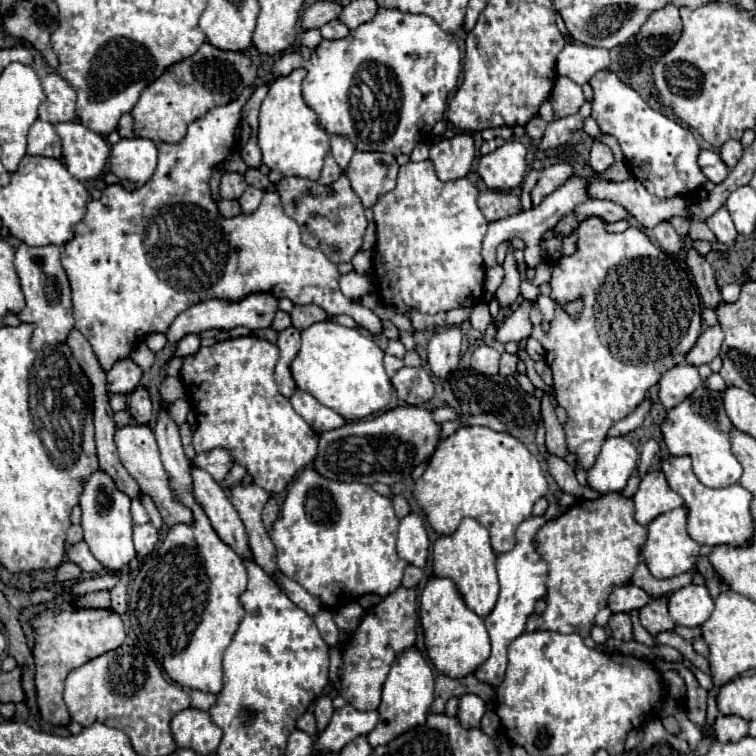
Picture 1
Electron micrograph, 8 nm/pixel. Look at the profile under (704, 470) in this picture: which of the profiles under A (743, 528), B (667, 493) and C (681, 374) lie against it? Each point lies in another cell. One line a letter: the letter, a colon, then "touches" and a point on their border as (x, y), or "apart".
A: touches (696, 475)
B: apart
C: touches (686, 397)

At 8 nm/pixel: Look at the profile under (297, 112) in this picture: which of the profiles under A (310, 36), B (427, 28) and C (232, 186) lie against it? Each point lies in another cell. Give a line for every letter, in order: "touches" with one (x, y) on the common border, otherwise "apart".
A: apart
B: touches (303, 96)
C: apart

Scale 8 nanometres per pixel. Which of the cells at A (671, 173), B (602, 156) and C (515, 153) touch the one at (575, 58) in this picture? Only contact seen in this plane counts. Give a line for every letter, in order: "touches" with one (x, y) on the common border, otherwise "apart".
A: touches (598, 72)
B: apart
C: apart

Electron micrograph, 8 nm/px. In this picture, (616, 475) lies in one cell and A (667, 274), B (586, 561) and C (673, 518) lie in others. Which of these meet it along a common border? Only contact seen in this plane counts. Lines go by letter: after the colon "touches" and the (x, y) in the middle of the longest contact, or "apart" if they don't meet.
A: touches (597, 456)
B: touches (611, 492)
C: apart

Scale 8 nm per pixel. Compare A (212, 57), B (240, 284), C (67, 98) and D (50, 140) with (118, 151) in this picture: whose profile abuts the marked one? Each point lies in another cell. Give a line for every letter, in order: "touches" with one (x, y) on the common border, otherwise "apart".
A: touches (148, 138)
B: touches (148, 179)
C: apart
D: apart

